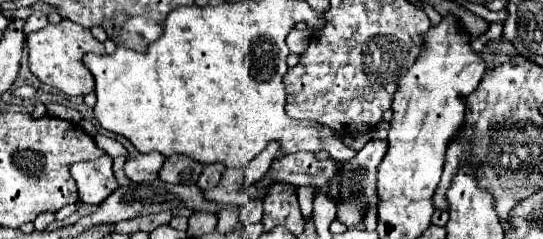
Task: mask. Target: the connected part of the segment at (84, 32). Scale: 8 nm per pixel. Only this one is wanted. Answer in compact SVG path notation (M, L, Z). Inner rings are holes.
M64 18L60 24L48 24L42 30L30 32L26 38L26 44L30 54L30 70L40 82L52 88L58 88L68 96L84 96L94 90L94 78L84 68L82 56L86 52L104 54L104 44L98 42L88 28Z

